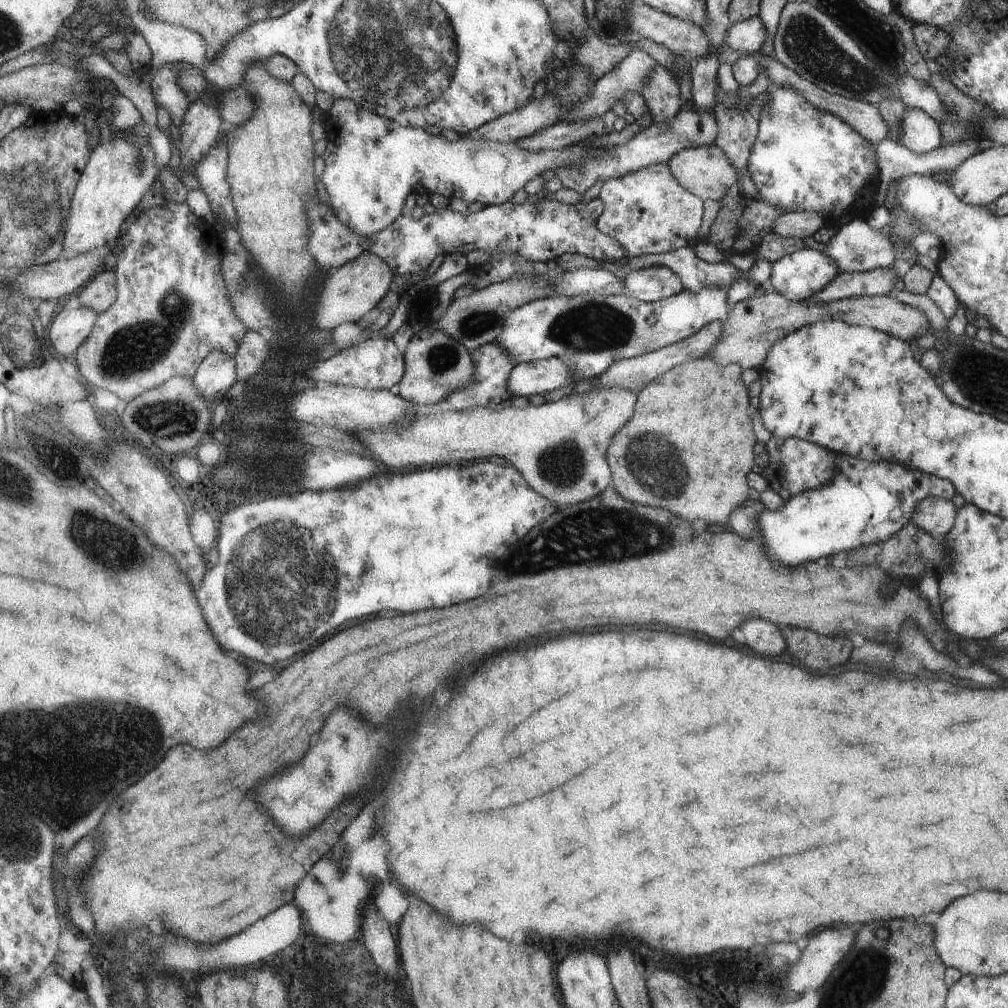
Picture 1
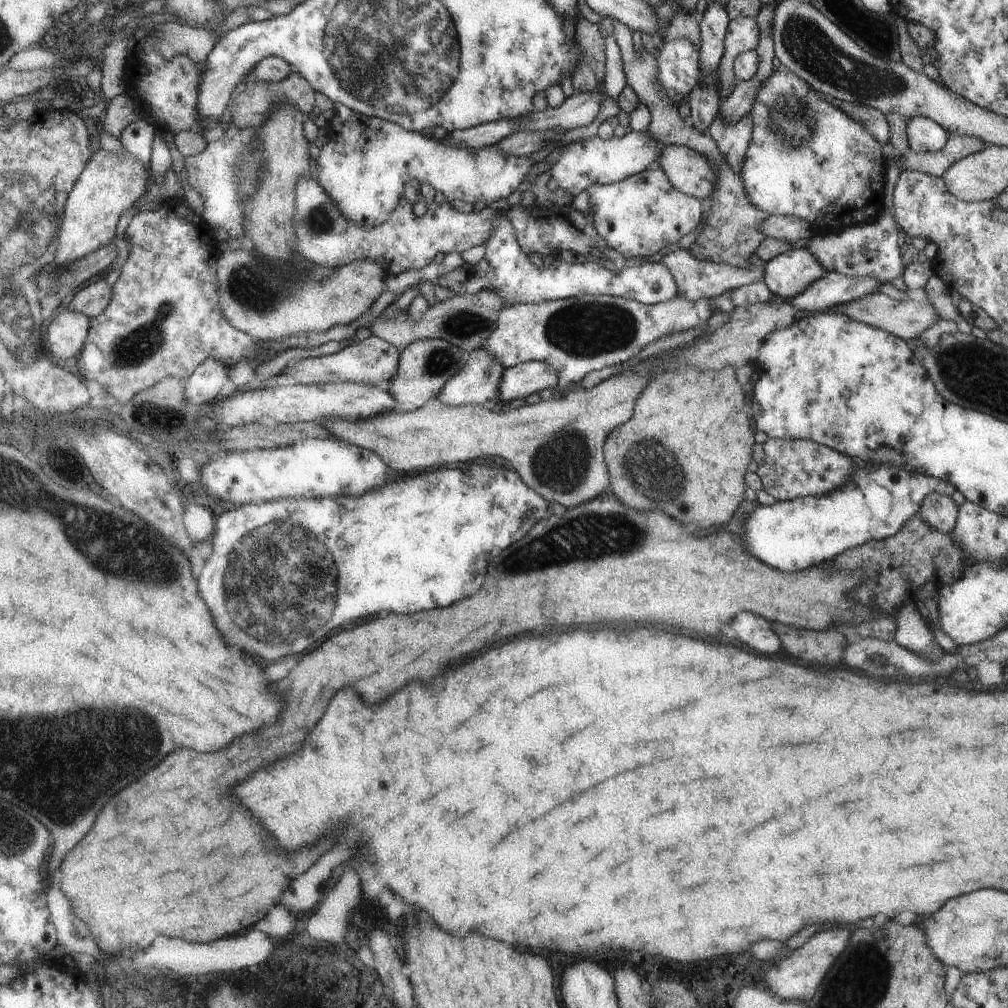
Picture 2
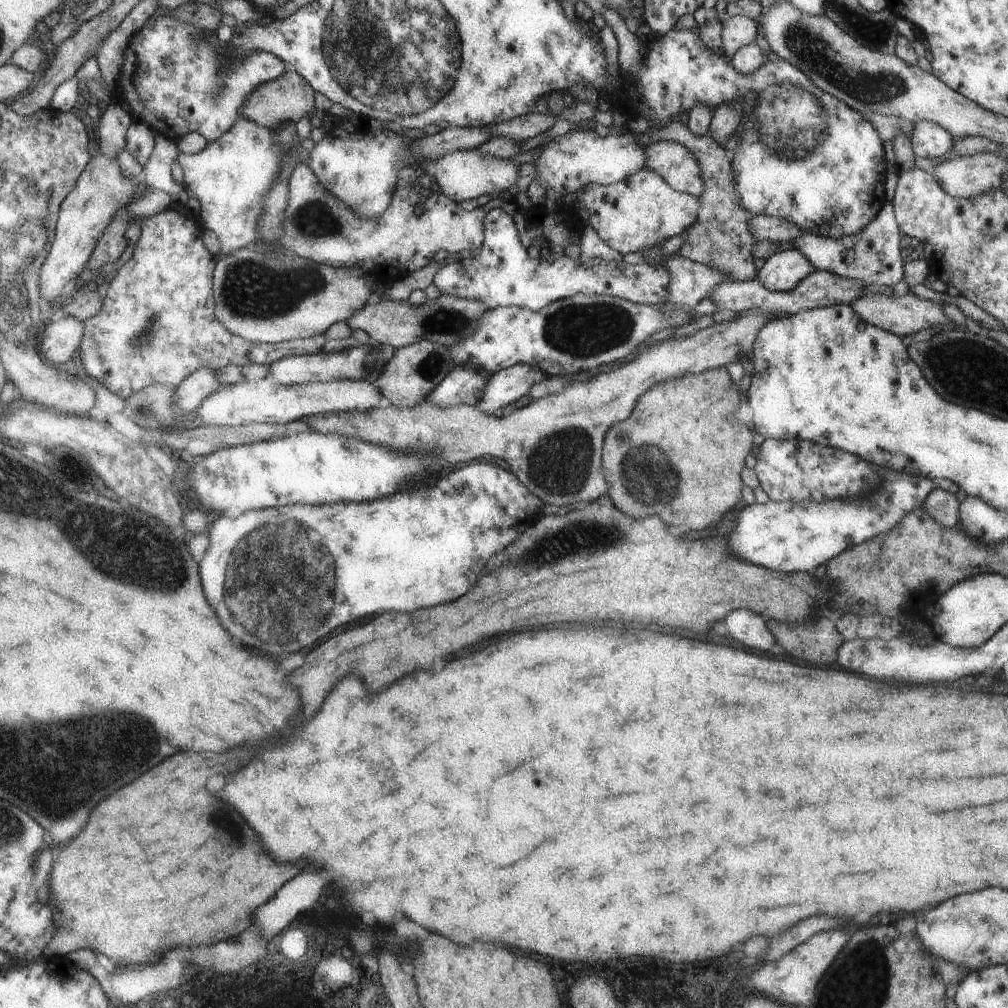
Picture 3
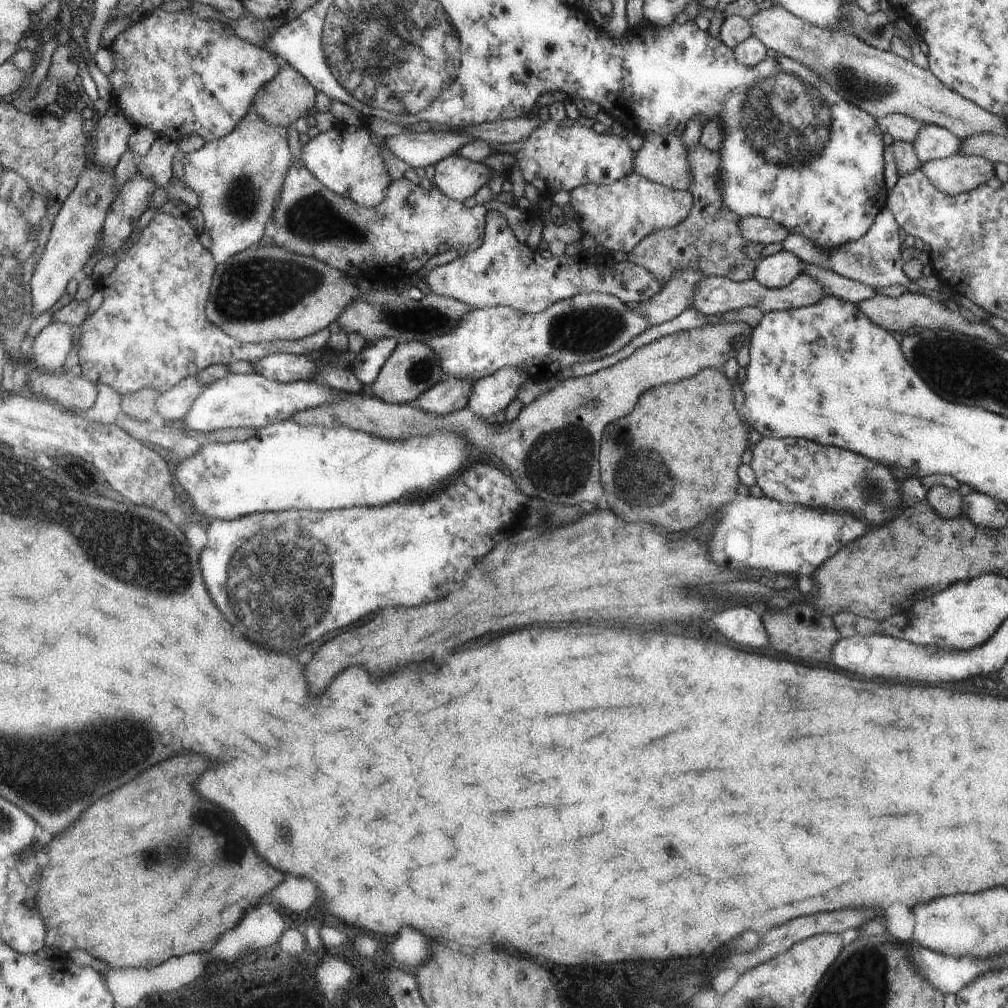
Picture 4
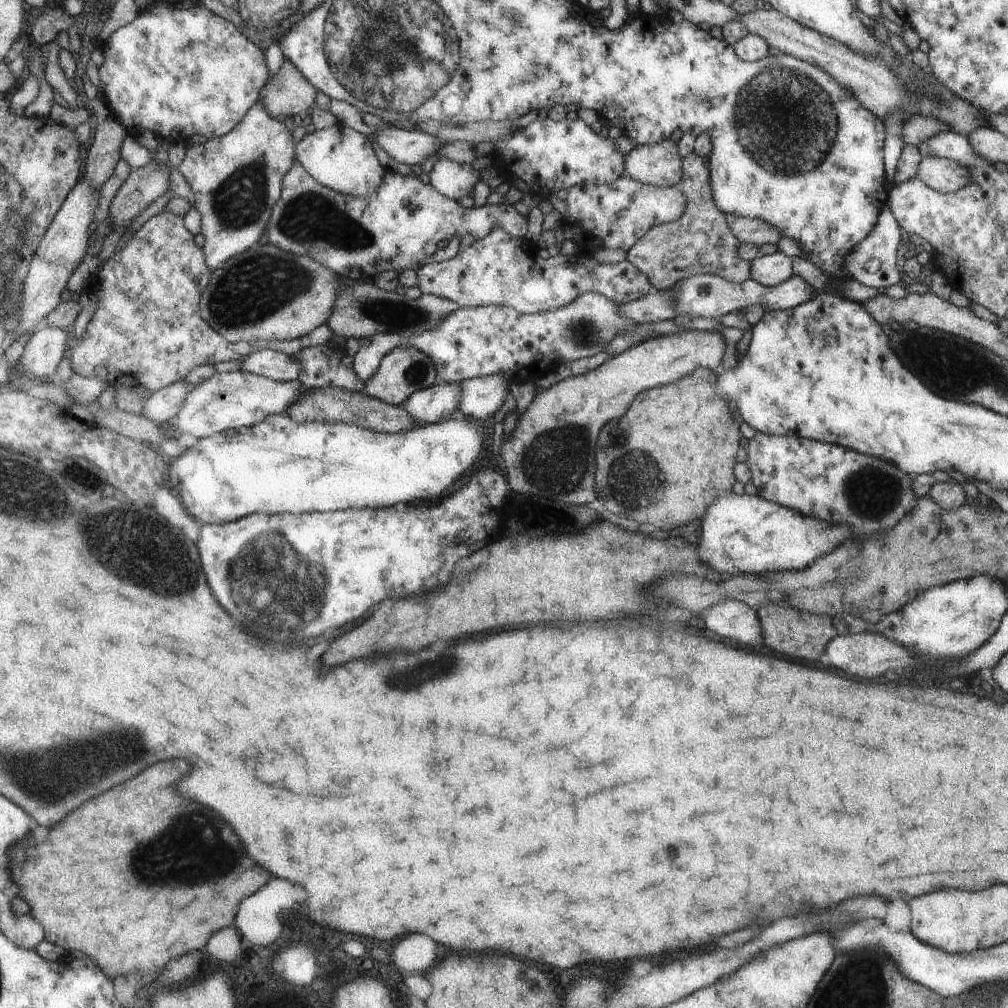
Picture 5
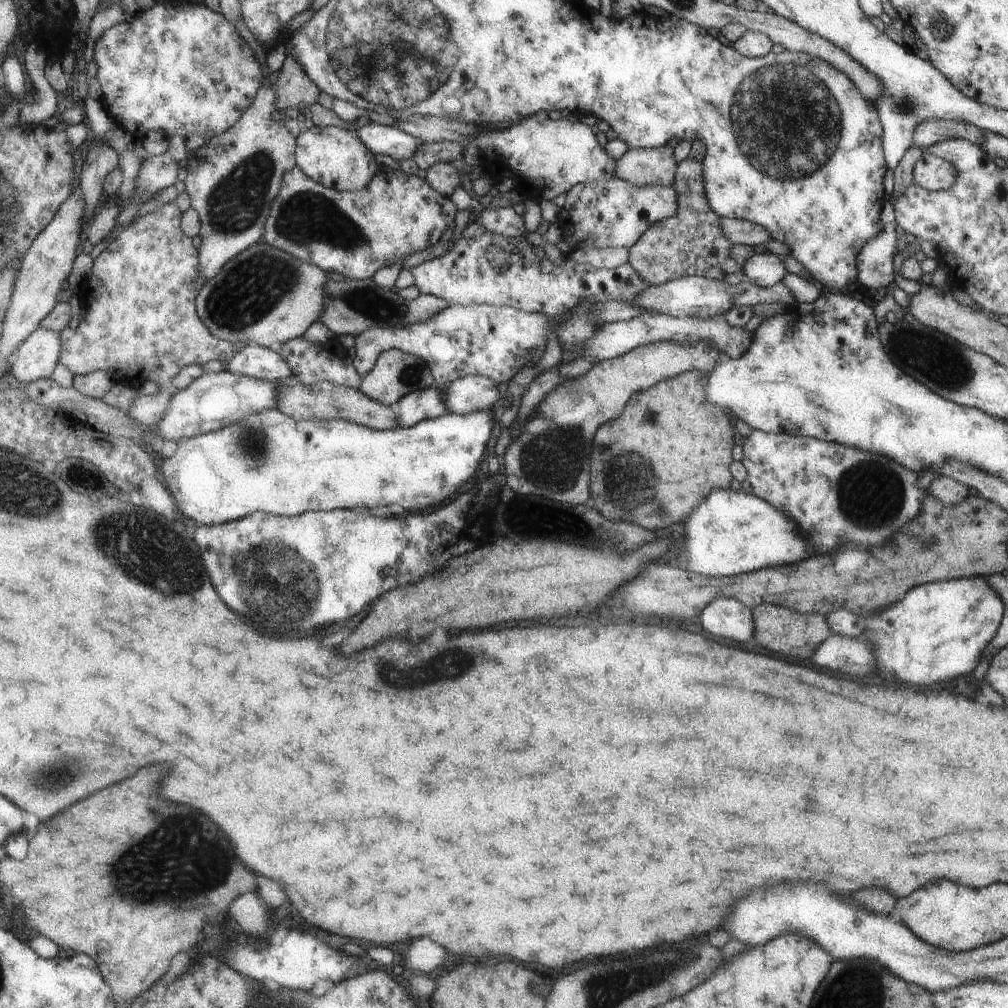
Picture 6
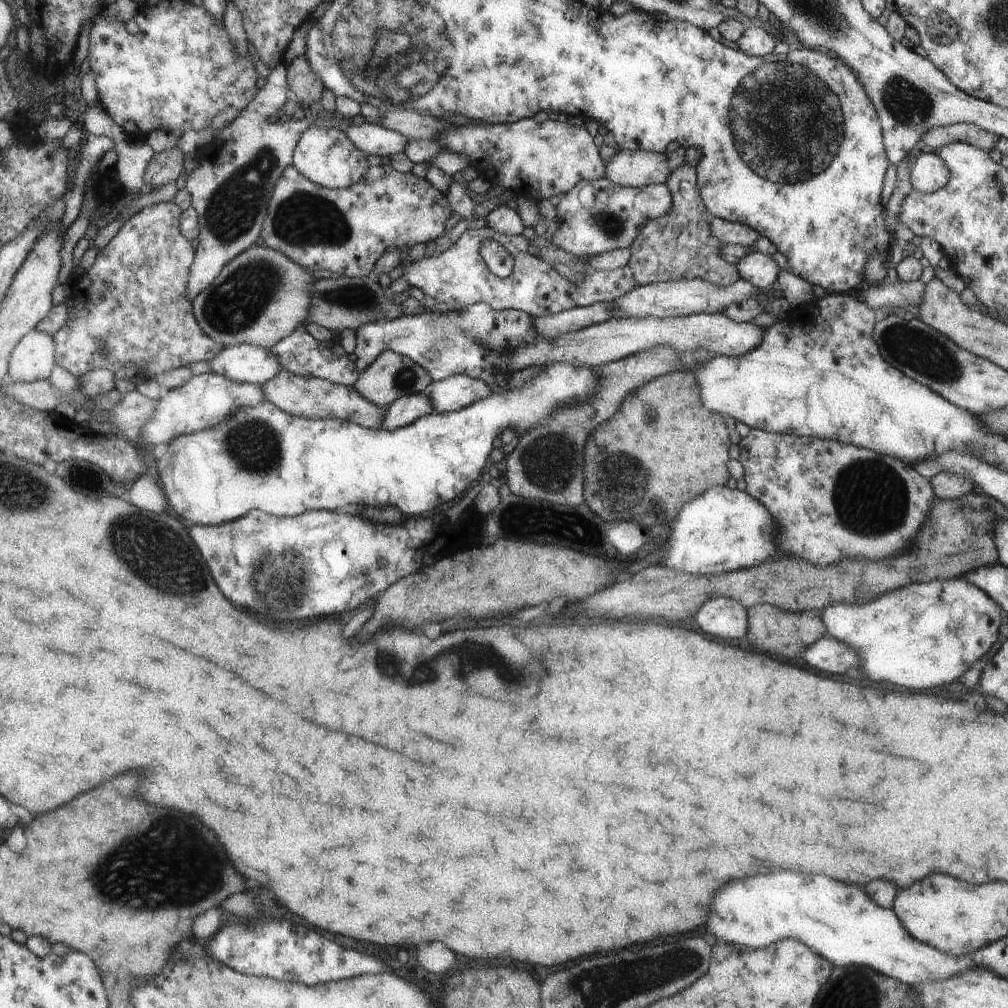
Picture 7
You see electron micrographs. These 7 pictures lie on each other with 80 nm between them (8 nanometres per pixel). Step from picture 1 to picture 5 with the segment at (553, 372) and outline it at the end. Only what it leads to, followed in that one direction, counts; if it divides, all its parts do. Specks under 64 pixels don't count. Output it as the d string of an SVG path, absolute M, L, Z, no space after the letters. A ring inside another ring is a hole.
M499 374L461 380L456 414L491 420L507 396L509 382Z

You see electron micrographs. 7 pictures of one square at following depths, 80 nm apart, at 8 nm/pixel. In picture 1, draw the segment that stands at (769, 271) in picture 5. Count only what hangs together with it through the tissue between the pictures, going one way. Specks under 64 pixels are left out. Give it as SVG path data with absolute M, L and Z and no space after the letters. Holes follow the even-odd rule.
M803 247L791 254L779 257L771 263L770 281L776 293L789 301L802 301L821 291L839 274L836 262L821 251Z

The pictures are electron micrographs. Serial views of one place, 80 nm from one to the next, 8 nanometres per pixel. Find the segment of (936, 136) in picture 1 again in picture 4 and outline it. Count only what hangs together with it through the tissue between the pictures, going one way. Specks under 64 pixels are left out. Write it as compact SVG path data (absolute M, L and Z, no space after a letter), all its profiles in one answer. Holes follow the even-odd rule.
M929 124L919 130L919 136L913 140L912 146L917 158L924 162L959 154L964 140L953 136L948 129Z

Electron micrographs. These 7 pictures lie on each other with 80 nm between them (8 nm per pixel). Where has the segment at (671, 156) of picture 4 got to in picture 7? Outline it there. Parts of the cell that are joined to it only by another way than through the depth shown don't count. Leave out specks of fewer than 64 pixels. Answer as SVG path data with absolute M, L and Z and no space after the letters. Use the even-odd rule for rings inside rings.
M619 149L607 162L603 178L617 186L640 188L665 183L669 174L668 158L664 153Z

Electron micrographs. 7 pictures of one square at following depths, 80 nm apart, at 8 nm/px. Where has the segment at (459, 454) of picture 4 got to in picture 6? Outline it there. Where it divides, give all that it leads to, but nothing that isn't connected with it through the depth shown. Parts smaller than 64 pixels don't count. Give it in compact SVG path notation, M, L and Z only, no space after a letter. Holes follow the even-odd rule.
M265 408L264 411L249 414L247 418L237 420L237 423L227 424L224 428L217 431L201 434L200 436L187 437L181 439L177 445L177 449L171 458L163 461L161 469L168 490L173 494L182 517L188 517L194 520L198 525L219 525L225 522L240 519L251 512L263 512L264 514L281 516L295 516L306 511L331 511L334 509L350 509L354 507L375 508L375 506L389 506L389 504L399 504L401 508L415 512L415 510L423 510L423 508L431 508L437 506L439 502L443 502L449 494L457 494L459 488L477 468L481 456L483 456L483 448L487 444L489 438L489 426L491 426L491 418L487 416L489 408L485 410L475 410L475 412L467 412L467 414L446 413L436 418L427 418L419 420L416 424L409 427L396 427L390 430L373 430L365 426L355 425L354 423L340 419L326 420L293 420L292 417L285 416L279 409Z

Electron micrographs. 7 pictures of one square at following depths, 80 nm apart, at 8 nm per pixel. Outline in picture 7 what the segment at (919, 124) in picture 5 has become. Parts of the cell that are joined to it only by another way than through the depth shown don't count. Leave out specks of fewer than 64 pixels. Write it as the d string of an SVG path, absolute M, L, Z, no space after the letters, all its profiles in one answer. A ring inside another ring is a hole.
M954 123L931 128L924 133L921 140L929 148L939 149L940 147L959 142L989 152L994 148L995 142L998 142L998 138L991 132L982 130L973 124Z

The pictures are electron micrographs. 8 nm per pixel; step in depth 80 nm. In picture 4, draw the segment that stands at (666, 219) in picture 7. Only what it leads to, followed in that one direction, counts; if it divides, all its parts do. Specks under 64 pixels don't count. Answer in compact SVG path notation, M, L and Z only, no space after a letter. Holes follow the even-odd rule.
M698 142L687 149L688 164L691 166L692 183L688 191L692 193L692 208L688 215L674 227L662 228L652 232L641 239L631 251L628 252L628 260L637 266L642 266L653 273L663 284L671 279L673 274L681 269L694 268L707 276L725 277L732 281L748 281L755 275L755 262L744 252L747 241L740 232L739 217L731 212L723 203L720 191L720 156L718 151L710 151L702 147Z

